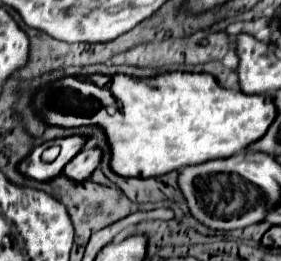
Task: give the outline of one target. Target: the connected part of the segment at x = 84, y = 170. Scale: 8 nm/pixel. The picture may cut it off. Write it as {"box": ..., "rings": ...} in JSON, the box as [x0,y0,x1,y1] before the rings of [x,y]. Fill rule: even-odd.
{"box":[62,149,100,183],"rings":[[[82,149],[64,169],[62,169],[62,173],[70,179],[70,181],[74,181],[74,183],[82,183],[82,181],[86,181],[86,179],[90,179],[90,175],[92,175],[92,171],[98,167],[98,163],[100,163],[100,149]]]}

